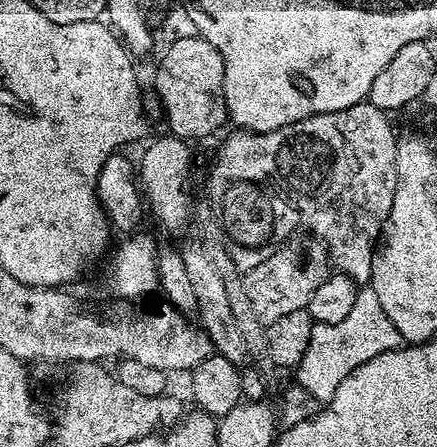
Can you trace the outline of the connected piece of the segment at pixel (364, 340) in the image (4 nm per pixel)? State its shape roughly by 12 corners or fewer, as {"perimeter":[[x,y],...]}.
{"perimeter":[[373,287],[342,323],[314,322],[296,382],[327,403],[347,375],[400,348]]}

